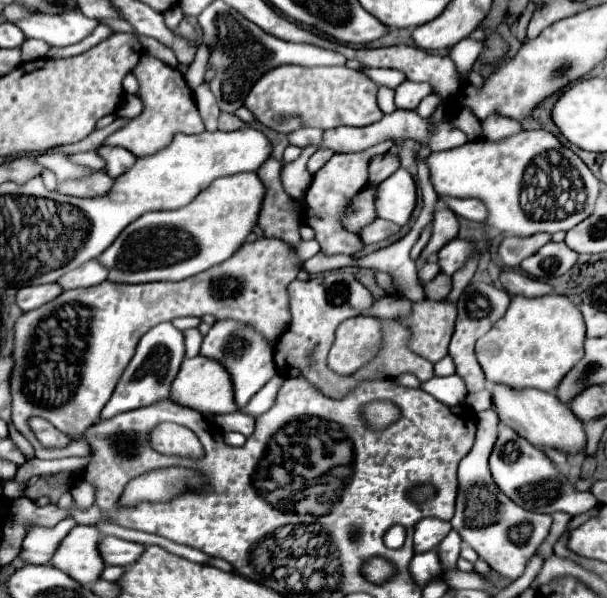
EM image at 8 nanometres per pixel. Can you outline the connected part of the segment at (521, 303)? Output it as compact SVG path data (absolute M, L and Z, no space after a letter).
M543 295L529 299L511 297L507 313L475 345L477 359L491 383L503 383L515 389L535 387L553 391L565 373L581 359L585 341L585 323L579 307L565 295Z

